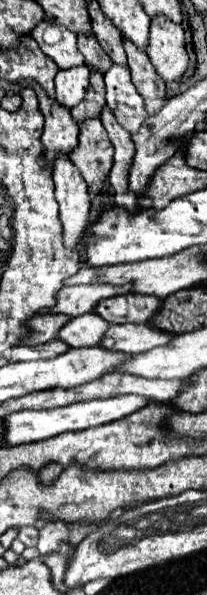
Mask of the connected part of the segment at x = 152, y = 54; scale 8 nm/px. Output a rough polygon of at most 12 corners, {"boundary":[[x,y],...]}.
{"boundary":[[152,17],[146,55],[164,81],[188,67],[184,31]]}

